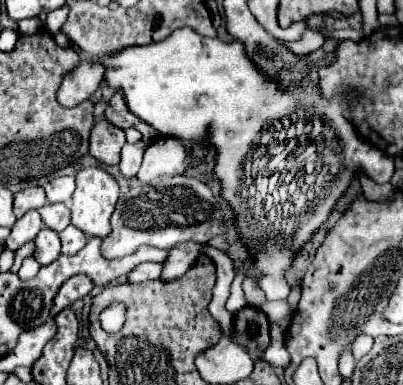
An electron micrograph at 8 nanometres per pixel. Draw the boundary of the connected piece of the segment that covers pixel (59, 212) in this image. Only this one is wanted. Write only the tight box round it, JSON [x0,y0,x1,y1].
[39,203,71,231]

